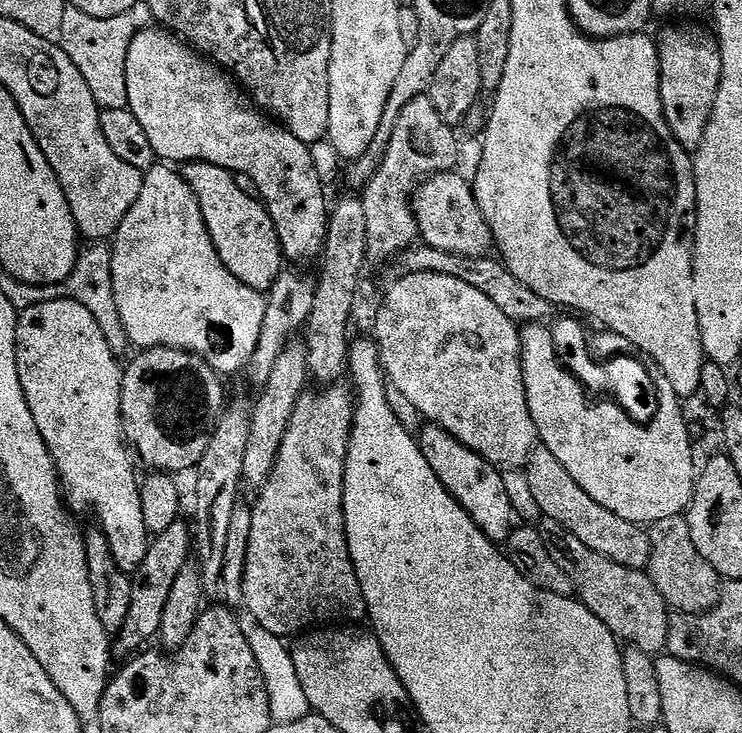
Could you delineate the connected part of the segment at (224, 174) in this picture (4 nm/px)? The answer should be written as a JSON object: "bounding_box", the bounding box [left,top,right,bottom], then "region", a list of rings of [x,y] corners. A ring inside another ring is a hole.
{"bounding_box":[182,164,286,294],"region":[[[186,164],[183,165],[182,175],[198,198],[206,230],[226,270],[230,270],[238,282],[250,286],[256,292],[268,294],[281,279],[280,267],[285,267],[286,261],[267,208],[255,195],[247,196],[236,181],[239,179],[222,166]]]}

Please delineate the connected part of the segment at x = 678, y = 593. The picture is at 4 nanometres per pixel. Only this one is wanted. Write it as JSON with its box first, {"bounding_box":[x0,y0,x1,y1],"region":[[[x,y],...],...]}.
{"bounding_box":[646,534,722,616],"region":[[[687,534],[681,536],[651,536],[647,537],[650,546],[650,562],[646,574],[652,580],[652,585],[662,594],[665,604],[673,613],[681,616],[702,616],[712,611],[718,602],[722,587],[721,577],[698,554],[691,538]]]}

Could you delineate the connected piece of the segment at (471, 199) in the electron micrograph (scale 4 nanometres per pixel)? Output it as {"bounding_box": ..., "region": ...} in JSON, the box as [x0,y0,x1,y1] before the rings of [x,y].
{"bounding_box":[416,170,494,256],"region":[[[456,170],[440,172],[428,177],[416,189],[416,227],[422,240],[436,252],[449,252],[452,256],[484,256],[494,248],[492,231],[478,206],[473,185],[469,181],[467,184],[458,173]]]}

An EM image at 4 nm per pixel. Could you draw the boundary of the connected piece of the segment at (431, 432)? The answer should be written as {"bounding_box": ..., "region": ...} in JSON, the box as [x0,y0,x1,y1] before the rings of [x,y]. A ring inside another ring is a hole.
{"bounding_box":[418,426,514,541],"region":[[[428,426],[425,429],[425,432],[419,433],[418,436],[422,458],[426,460],[426,466],[436,475],[441,487],[456,500],[457,504],[460,504],[469,519],[476,524],[476,531],[481,537],[484,535],[489,536],[492,540],[507,541],[509,534],[514,531],[514,523],[512,524],[512,507],[514,507],[514,502],[506,492],[506,486],[503,485],[501,473],[492,464],[469,451],[468,448],[462,447],[448,432],[442,431],[435,426]]]}

